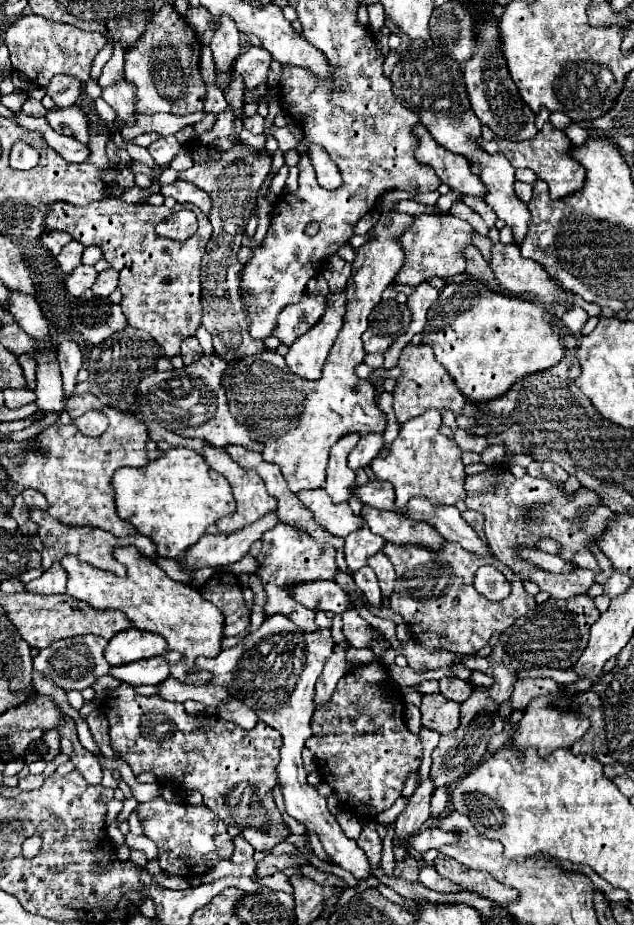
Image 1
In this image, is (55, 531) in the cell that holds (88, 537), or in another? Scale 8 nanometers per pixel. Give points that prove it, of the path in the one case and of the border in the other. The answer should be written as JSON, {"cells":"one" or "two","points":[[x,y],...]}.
{"cells":"one","points":[[75,536]]}

